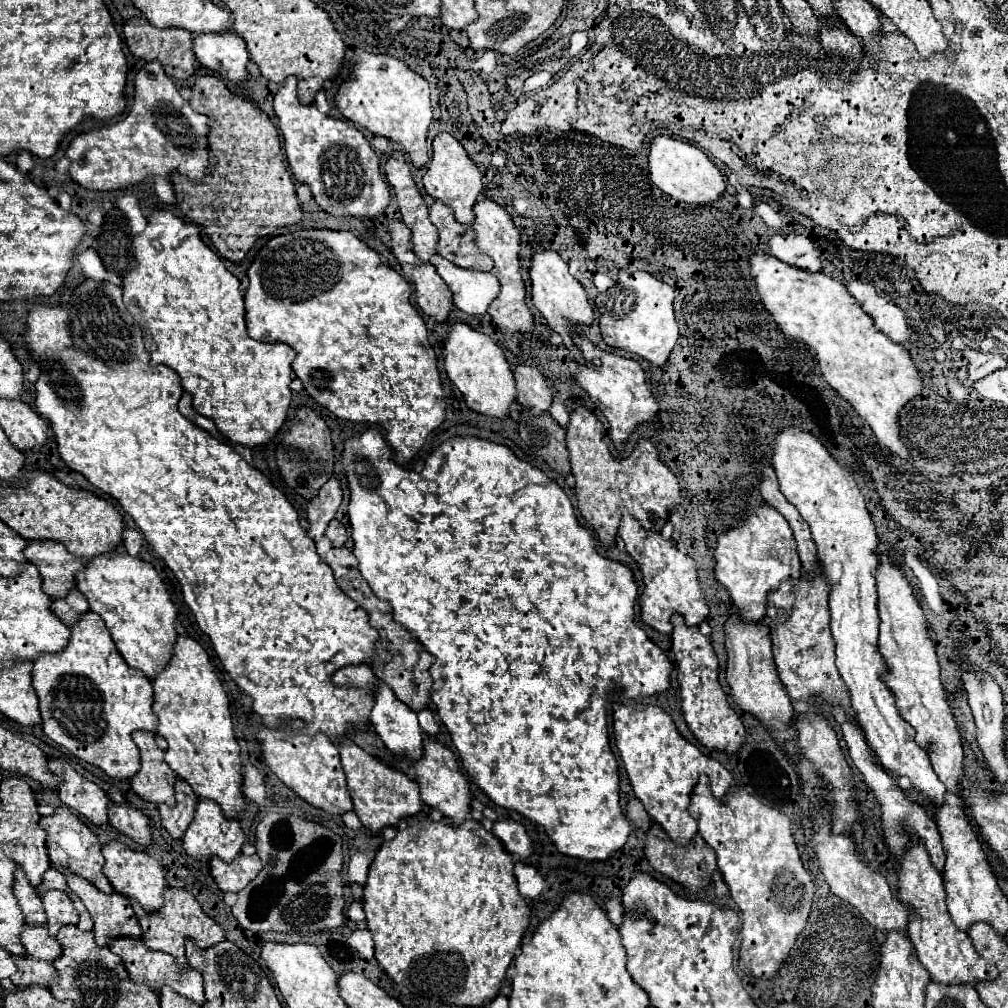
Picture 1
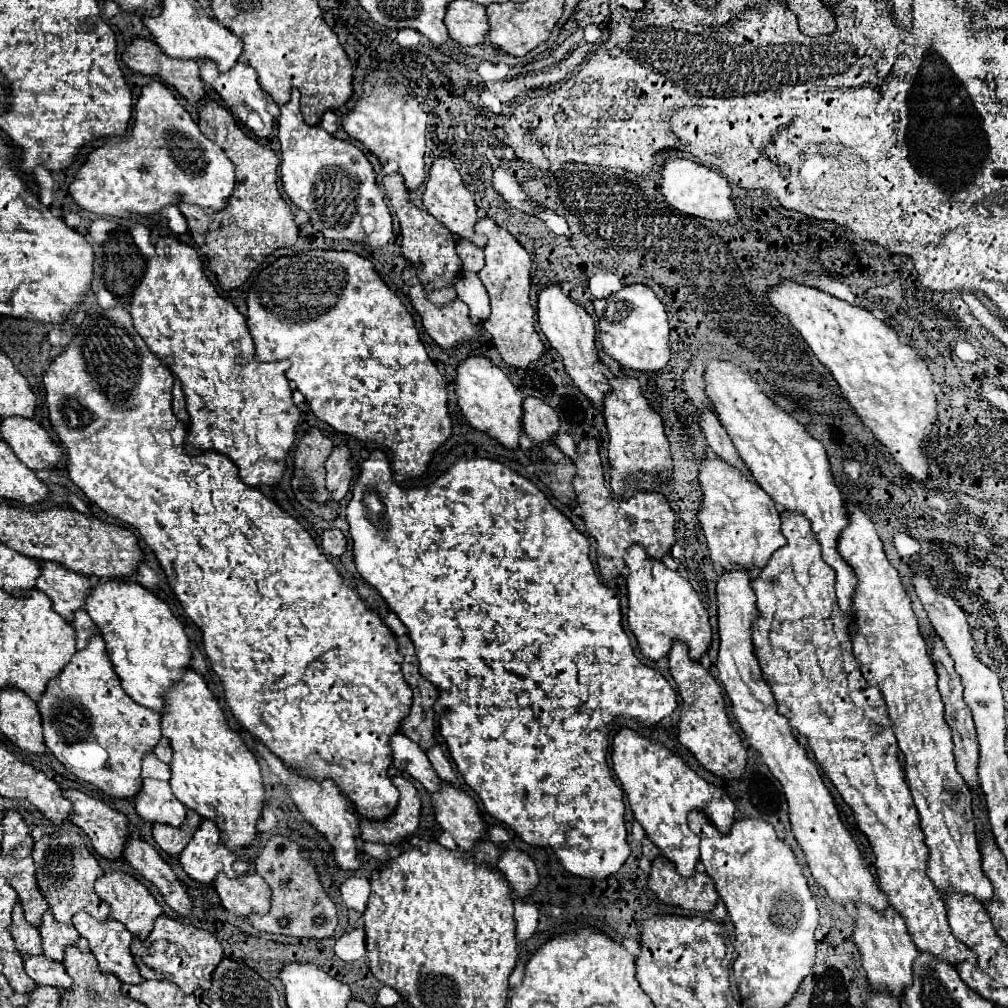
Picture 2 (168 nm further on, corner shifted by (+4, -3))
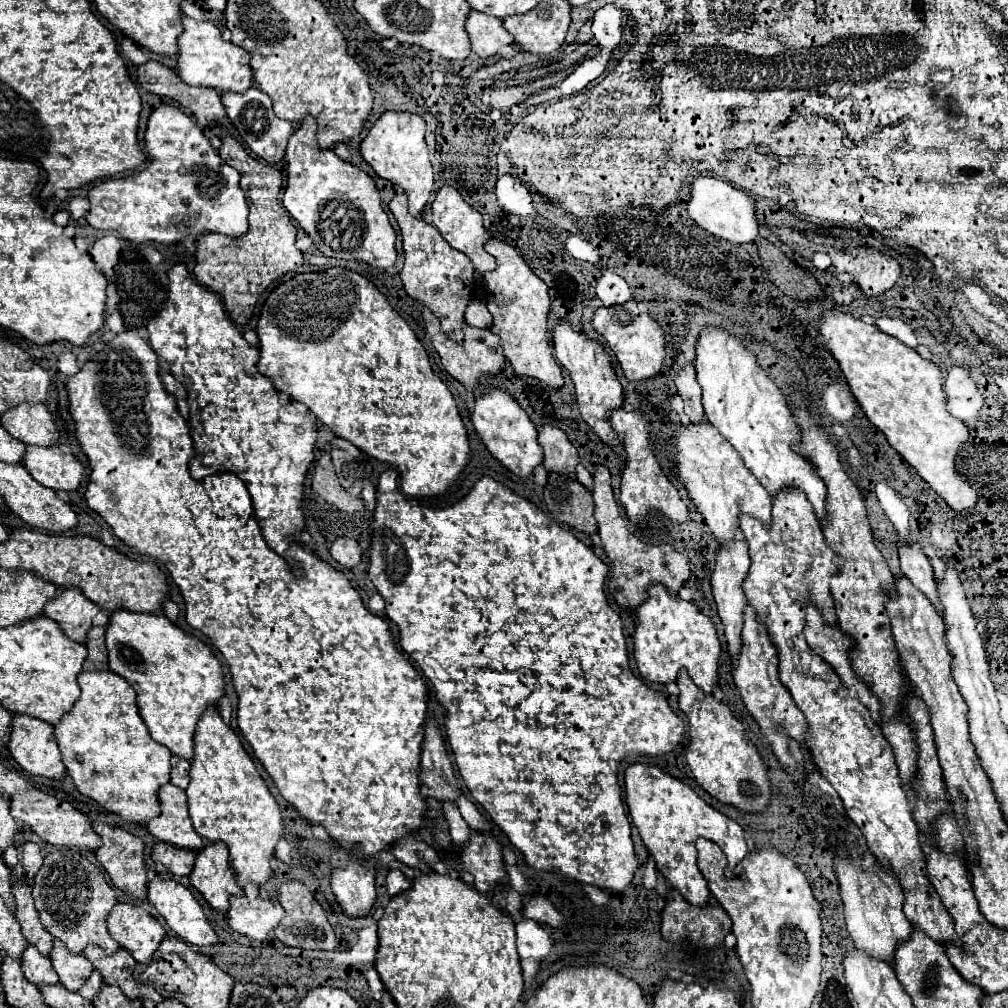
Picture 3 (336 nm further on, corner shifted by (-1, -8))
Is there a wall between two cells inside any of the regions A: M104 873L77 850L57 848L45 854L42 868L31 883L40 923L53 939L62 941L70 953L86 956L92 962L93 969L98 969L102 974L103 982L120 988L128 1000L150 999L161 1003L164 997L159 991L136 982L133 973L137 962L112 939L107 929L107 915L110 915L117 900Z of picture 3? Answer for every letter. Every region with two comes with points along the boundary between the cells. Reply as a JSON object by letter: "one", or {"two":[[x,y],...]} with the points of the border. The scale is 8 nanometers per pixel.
{"A":{"two":[[120,948],[113,954],[108,955],[98,946],[89,945],[80,953]]}}

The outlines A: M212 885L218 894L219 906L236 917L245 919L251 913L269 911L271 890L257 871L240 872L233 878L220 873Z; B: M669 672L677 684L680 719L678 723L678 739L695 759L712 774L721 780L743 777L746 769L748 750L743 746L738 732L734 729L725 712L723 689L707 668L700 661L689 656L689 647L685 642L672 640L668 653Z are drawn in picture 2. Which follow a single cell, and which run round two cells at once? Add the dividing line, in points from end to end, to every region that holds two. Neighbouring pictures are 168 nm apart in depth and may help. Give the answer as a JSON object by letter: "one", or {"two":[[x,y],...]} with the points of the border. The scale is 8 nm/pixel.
{"A":"one","B":"one"}

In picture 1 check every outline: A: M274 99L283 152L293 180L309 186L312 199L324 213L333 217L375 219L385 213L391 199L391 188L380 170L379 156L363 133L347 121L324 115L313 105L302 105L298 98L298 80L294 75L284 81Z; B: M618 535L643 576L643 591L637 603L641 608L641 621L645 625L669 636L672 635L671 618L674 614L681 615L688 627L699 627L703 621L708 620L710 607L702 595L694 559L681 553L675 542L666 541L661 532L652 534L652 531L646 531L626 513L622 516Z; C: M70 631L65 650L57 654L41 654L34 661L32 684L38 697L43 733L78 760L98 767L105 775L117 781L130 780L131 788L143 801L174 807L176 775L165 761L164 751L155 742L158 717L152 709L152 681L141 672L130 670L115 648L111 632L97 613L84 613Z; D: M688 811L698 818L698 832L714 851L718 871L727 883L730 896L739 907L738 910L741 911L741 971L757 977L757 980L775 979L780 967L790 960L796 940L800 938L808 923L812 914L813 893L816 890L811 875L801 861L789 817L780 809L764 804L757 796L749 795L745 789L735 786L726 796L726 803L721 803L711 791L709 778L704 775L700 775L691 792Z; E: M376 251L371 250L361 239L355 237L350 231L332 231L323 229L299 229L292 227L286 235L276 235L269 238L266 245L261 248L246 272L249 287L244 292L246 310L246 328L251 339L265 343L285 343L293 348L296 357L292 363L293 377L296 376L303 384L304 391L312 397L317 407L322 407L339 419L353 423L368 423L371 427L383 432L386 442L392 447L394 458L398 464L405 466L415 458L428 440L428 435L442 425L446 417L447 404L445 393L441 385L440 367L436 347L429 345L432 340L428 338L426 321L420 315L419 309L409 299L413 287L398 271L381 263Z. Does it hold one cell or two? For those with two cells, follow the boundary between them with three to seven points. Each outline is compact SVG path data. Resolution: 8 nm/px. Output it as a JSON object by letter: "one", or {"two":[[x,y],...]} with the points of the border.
{"A":"one","B":"one","C":{"two":[[154,734],[146,730],[132,734],[139,751],[140,766],[130,779]]},"D":"one","E":"one"}

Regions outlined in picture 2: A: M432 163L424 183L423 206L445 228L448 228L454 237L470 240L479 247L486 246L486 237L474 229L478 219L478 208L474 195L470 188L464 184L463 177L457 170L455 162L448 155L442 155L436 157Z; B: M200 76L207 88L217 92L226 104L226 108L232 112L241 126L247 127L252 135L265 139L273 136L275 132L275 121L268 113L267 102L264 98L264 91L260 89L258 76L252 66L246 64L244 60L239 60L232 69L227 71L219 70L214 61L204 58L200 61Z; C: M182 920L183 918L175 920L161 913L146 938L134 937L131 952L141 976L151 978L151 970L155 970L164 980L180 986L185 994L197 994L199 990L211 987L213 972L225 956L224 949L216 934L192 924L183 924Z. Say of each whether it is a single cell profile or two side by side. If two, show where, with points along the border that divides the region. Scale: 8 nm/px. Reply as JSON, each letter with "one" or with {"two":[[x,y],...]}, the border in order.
{"A":"one","B":"one","C":"one"}

